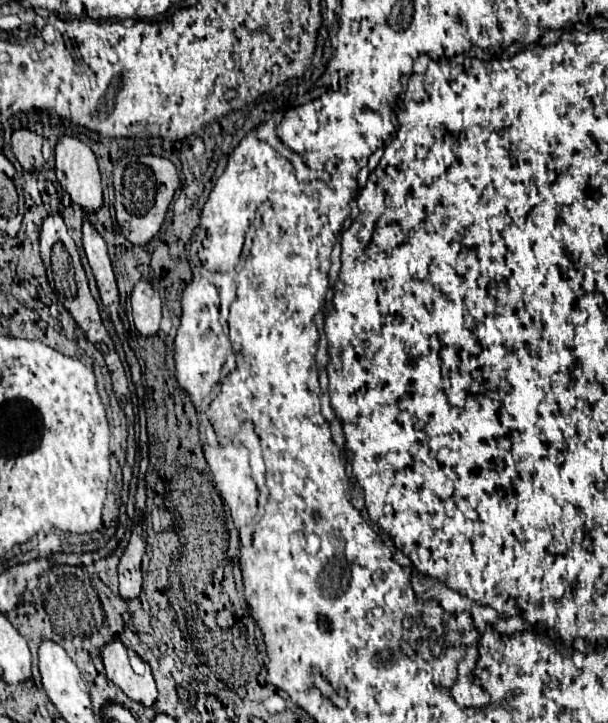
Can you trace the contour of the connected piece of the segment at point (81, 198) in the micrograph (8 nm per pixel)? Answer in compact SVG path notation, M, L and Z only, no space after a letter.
M63 135L55 145L55 171L59 183L83 211L95 213L103 205L101 177L93 151L77 137Z

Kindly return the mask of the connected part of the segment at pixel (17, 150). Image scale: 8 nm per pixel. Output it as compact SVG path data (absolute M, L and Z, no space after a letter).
M21 127L11 135L11 151L25 171L41 171L45 159L41 155L43 137Z

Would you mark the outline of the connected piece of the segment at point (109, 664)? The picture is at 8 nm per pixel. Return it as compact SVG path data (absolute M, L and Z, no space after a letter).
M113 639L109 641L103 649L101 649L101 659L103 659L103 665L105 665L105 673L107 677L119 685L133 701L139 701L147 707L151 707L157 699L157 689L155 689L155 679L153 679L153 673L151 673L150 666L144 662L133 650L128 650L121 641Z

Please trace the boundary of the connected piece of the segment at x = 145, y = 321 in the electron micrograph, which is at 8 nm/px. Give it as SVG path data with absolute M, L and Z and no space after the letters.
M137 281L129 295L129 303L135 329L141 335L155 335L159 331L159 321L161 321L161 297L151 287L151 283Z

